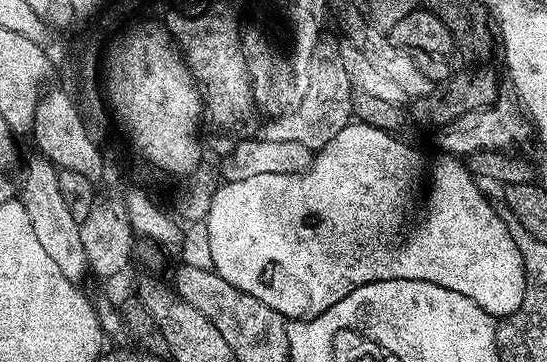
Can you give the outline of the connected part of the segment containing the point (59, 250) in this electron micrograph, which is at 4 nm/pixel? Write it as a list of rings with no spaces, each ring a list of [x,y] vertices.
[[[33,155],[24,169],[24,178],[20,181],[20,193],[18,199],[22,207],[26,207],[26,215],[30,215],[30,224],[34,227],[34,236],[38,243],[46,250],[46,255],[58,263],[58,271],[66,275],[66,279],[77,283],[83,282],[84,273],[89,272],[86,259],[86,247],[82,247],[82,235],[80,234],[81,222],[70,215],[66,208],[66,202],[58,188],[58,170],[46,157]]]

